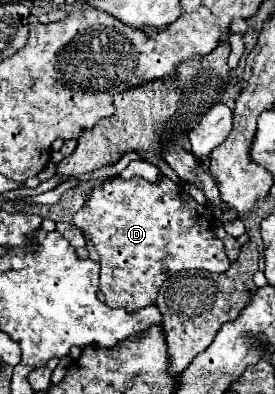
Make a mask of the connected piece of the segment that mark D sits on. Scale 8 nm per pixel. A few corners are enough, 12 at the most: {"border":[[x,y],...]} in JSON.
{"border":[[111,177],[73,223],[109,307],[231,265],[213,209],[167,177]]}

